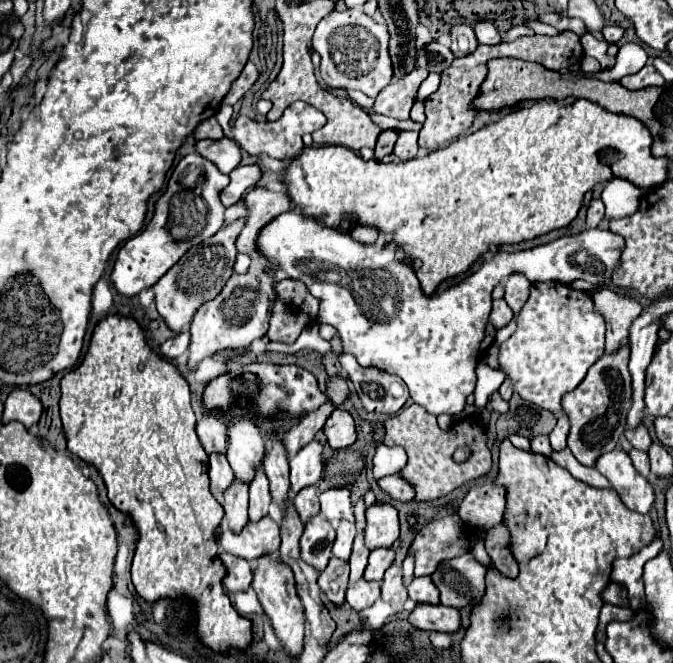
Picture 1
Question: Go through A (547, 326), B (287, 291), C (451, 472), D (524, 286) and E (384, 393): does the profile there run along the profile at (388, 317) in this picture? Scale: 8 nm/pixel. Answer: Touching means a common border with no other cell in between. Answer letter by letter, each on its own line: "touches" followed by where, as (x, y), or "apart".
A: touches (551, 281)
B: touches (310, 293)
C: touches (426, 410)
D: touches (522, 274)
E: touches (380, 369)

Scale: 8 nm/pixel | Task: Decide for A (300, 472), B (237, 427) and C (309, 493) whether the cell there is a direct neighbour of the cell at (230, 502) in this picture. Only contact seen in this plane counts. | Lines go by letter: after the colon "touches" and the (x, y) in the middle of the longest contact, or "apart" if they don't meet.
A: apart
B: touches (241, 482)
C: apart

